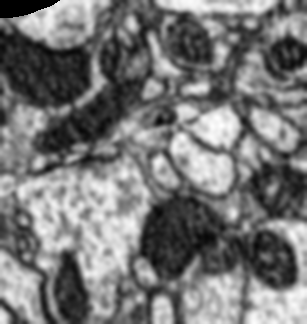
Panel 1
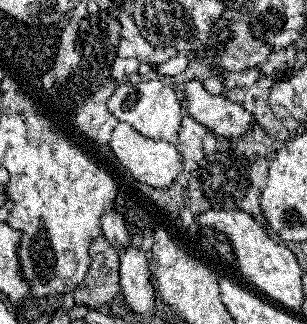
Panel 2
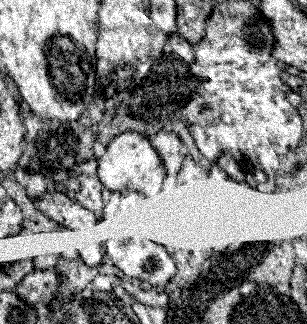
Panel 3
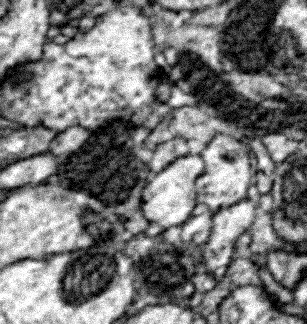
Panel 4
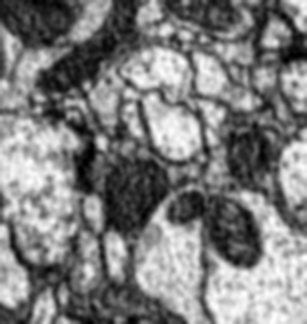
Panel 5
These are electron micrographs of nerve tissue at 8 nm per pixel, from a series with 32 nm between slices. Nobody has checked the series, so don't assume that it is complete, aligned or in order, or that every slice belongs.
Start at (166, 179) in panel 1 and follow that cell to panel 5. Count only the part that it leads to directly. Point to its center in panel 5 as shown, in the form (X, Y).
(132, 124)

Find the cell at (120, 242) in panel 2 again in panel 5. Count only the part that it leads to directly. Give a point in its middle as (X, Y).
(96, 218)

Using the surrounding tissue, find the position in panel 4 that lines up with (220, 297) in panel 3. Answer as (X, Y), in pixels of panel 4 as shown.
(232, 89)

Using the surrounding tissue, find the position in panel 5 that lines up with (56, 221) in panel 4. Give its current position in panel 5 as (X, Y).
(170, 247)

